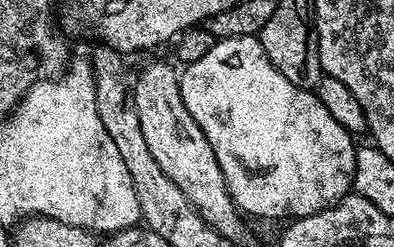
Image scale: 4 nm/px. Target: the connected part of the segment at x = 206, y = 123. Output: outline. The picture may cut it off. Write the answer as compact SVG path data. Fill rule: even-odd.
M257 36L216 40L202 61L187 64L179 76L182 101L190 109L190 117L198 121L198 129L206 133L206 141L210 141L228 183L228 192L245 216L283 221L301 219L325 211L353 190L358 146L354 135L334 121L315 90L286 81L274 69Z

